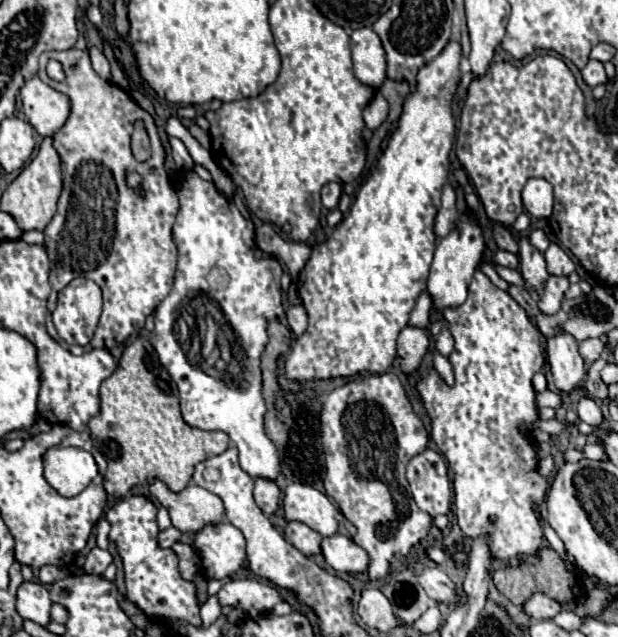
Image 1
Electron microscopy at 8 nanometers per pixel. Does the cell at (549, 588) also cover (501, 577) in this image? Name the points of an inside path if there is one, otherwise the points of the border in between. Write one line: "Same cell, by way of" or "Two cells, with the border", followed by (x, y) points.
Same cell, by way of (540, 586)

